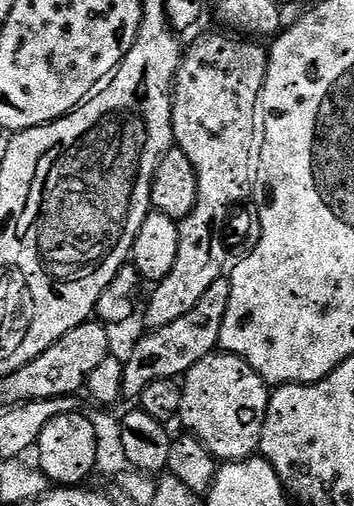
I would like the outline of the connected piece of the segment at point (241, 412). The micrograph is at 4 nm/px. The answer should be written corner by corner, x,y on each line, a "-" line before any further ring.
214,352
198,360
192,371
183,375
182,385
179,421
184,422
183,429
187,433
206,444
215,458
224,462
241,462
259,451
270,387
250,363
233,354

